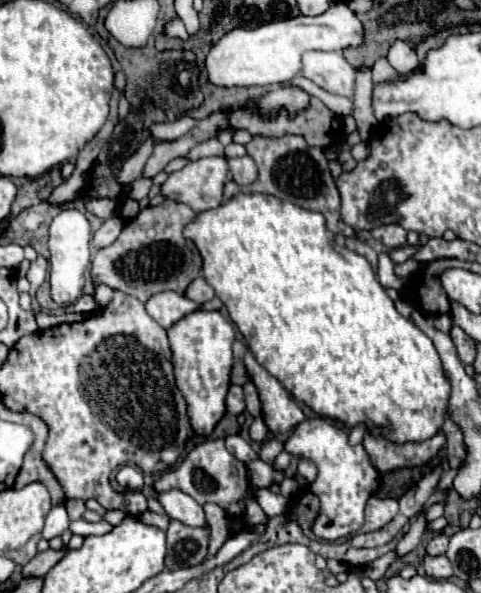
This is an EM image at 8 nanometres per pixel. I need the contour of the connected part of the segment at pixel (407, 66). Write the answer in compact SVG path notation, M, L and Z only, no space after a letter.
M397 40L391 48L389 48L389 54L387 54L387 60L393 68L397 68L399 72L411 72L419 66L419 60L417 60L417 54L415 50L405 44L403 40Z

